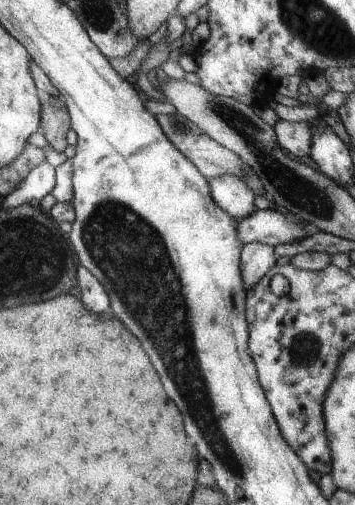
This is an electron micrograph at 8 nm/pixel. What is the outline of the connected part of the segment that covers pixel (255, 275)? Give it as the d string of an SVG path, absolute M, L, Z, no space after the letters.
M251 242L242 246L243 286L253 288L277 263L275 246L263 242Z

